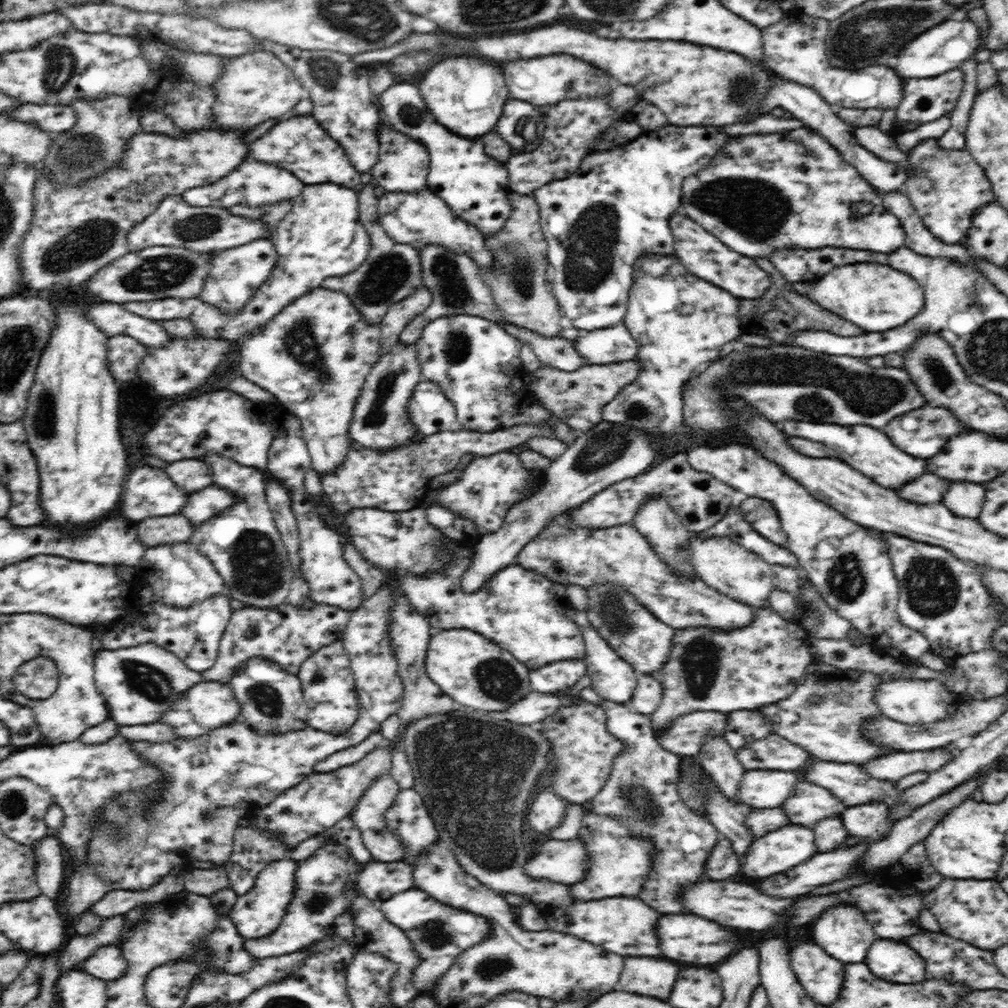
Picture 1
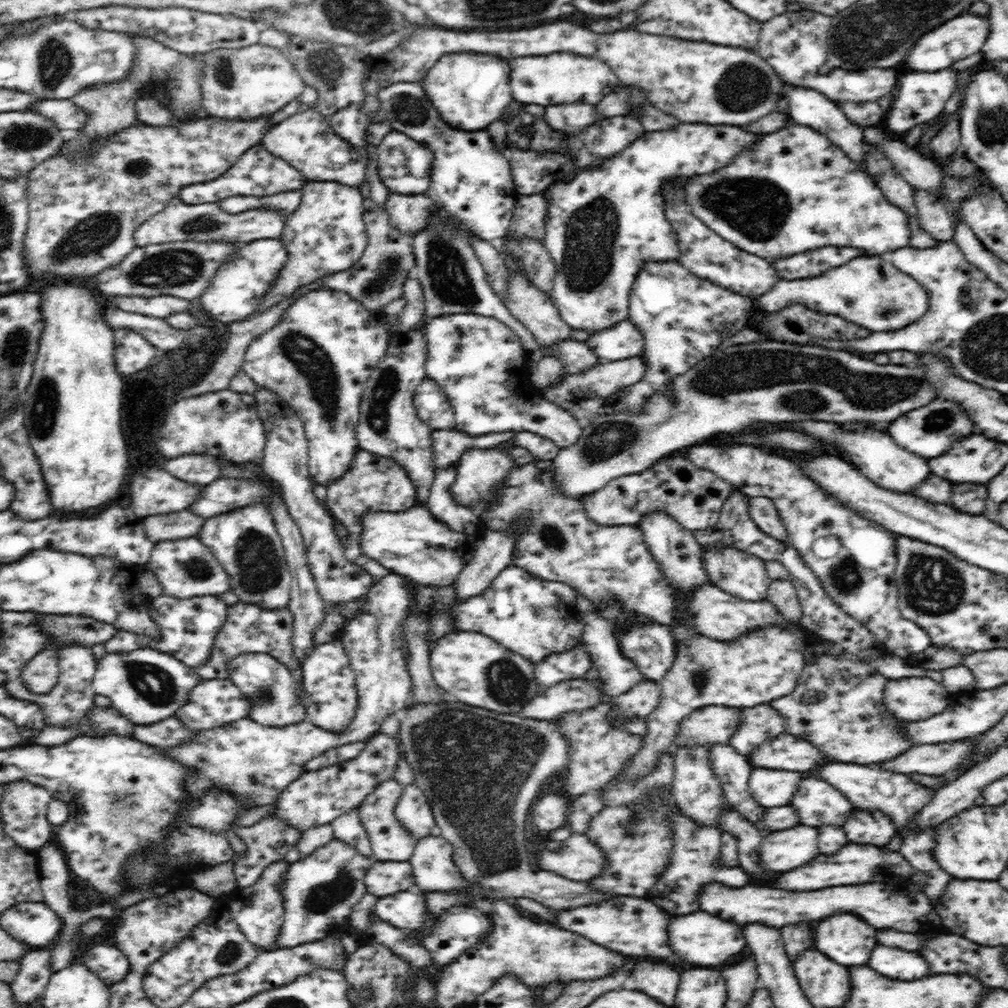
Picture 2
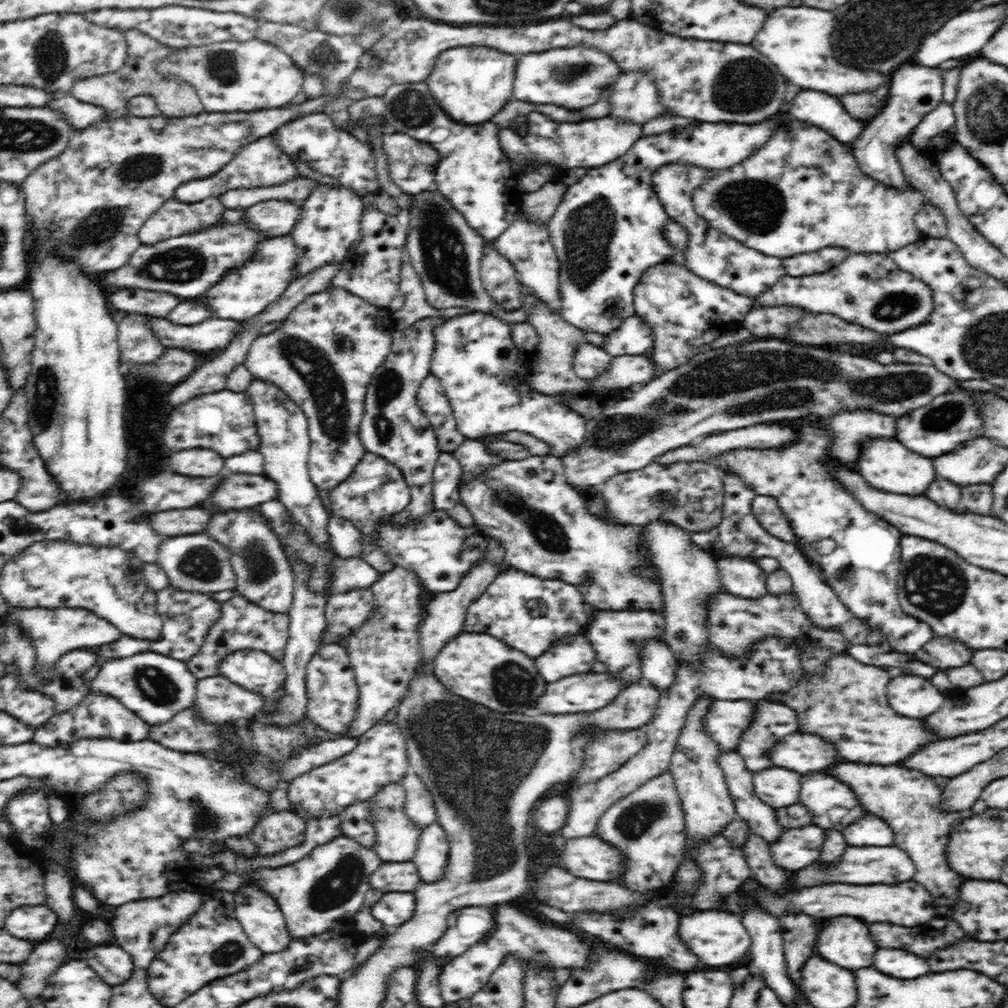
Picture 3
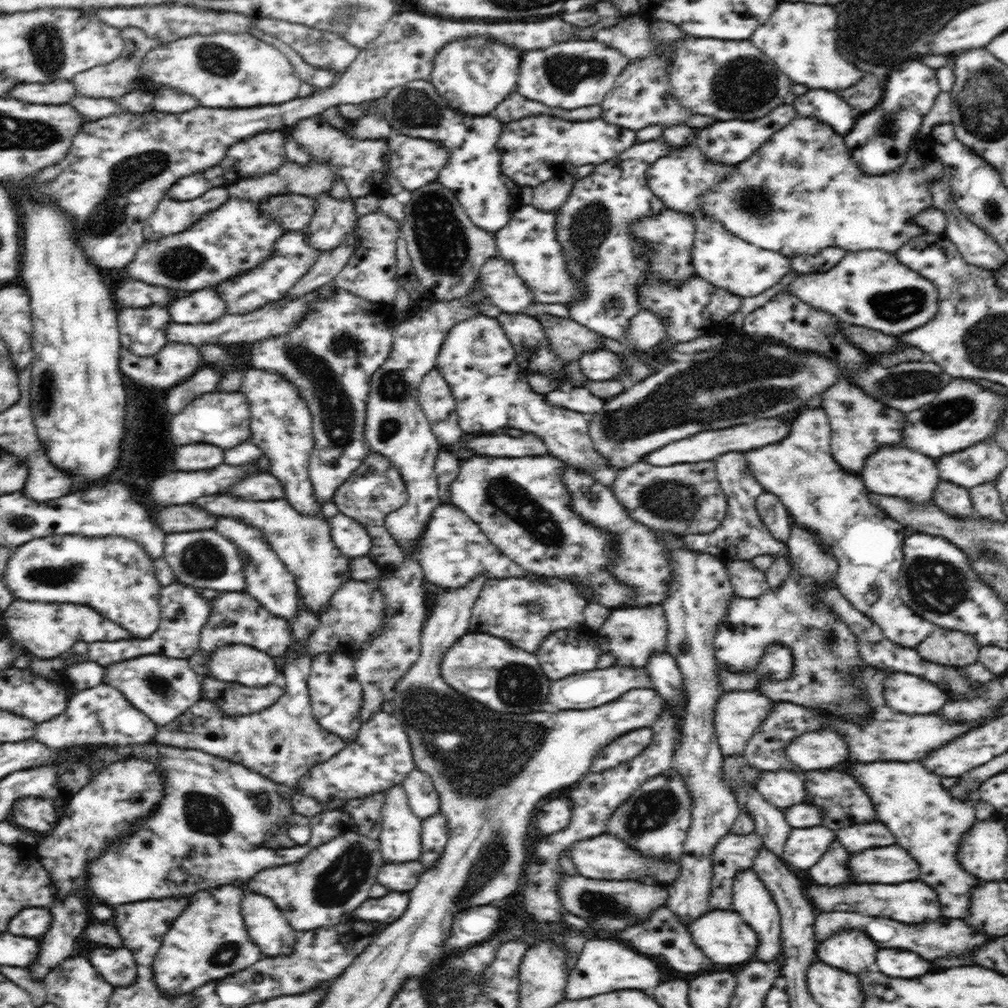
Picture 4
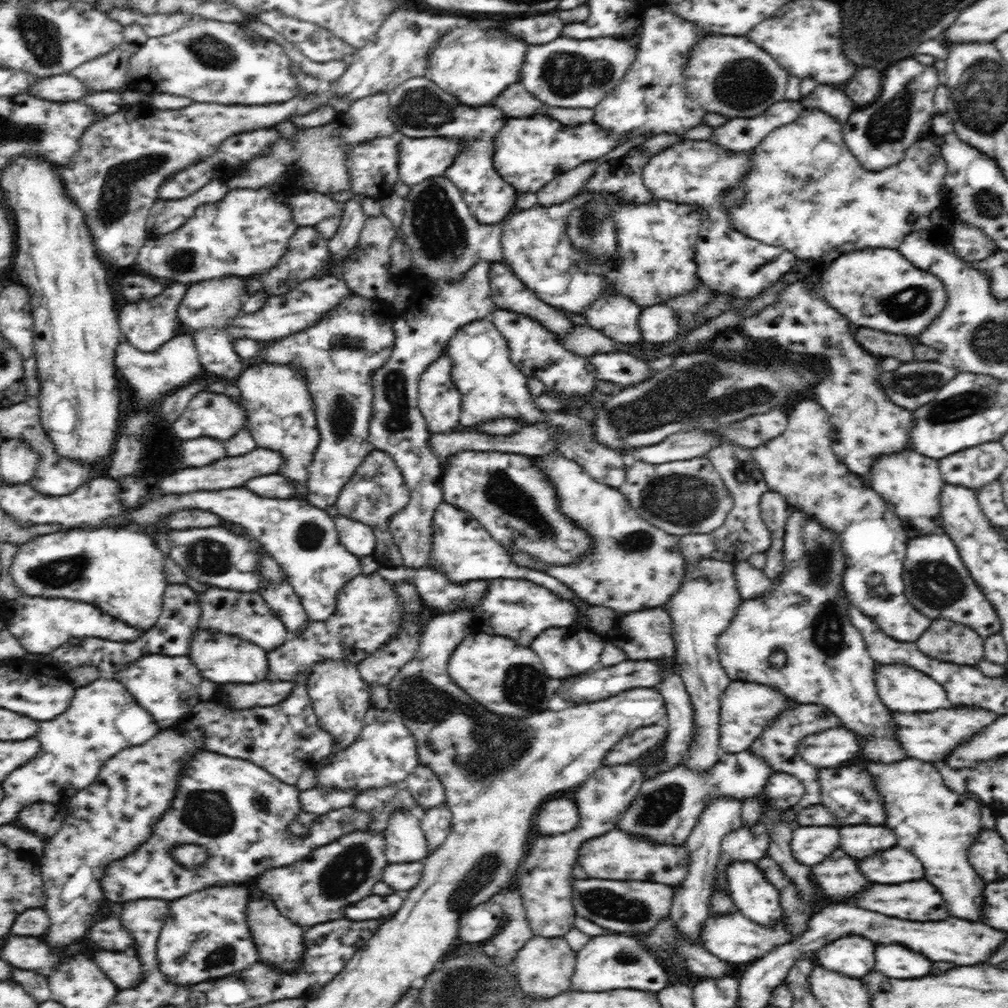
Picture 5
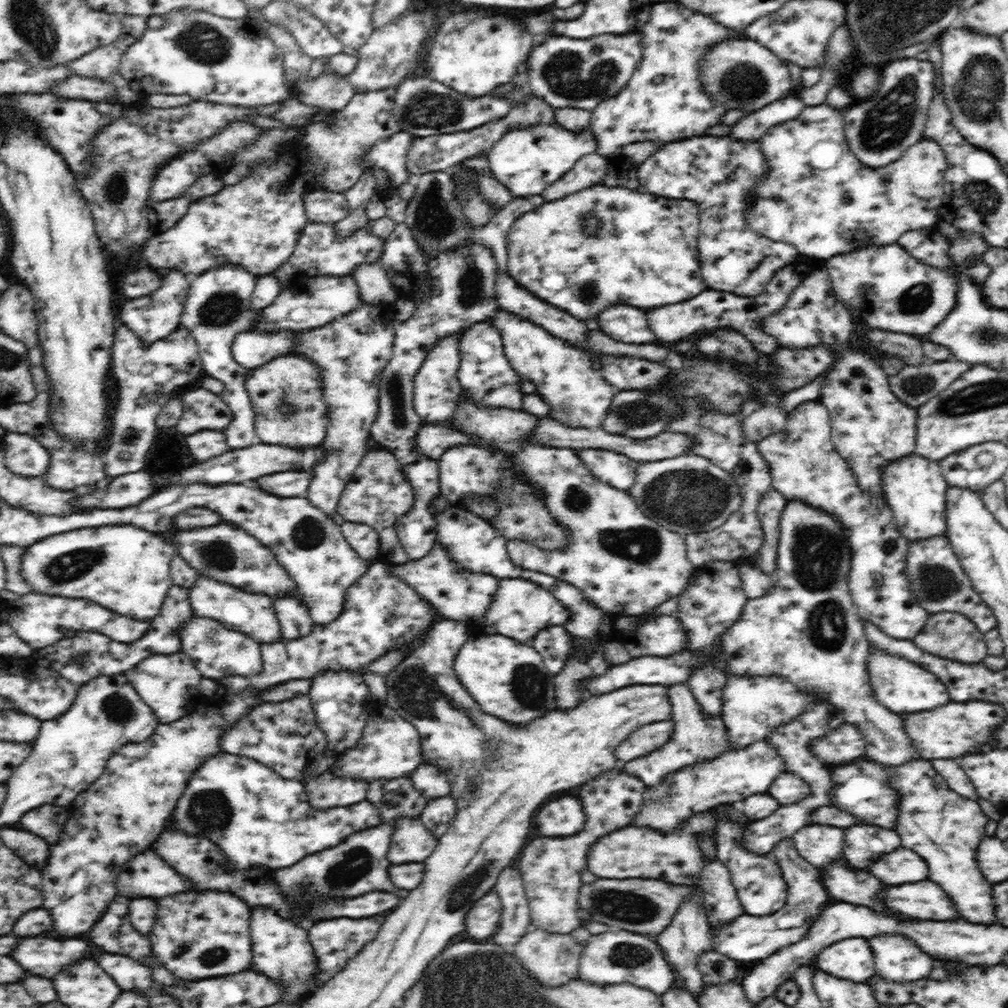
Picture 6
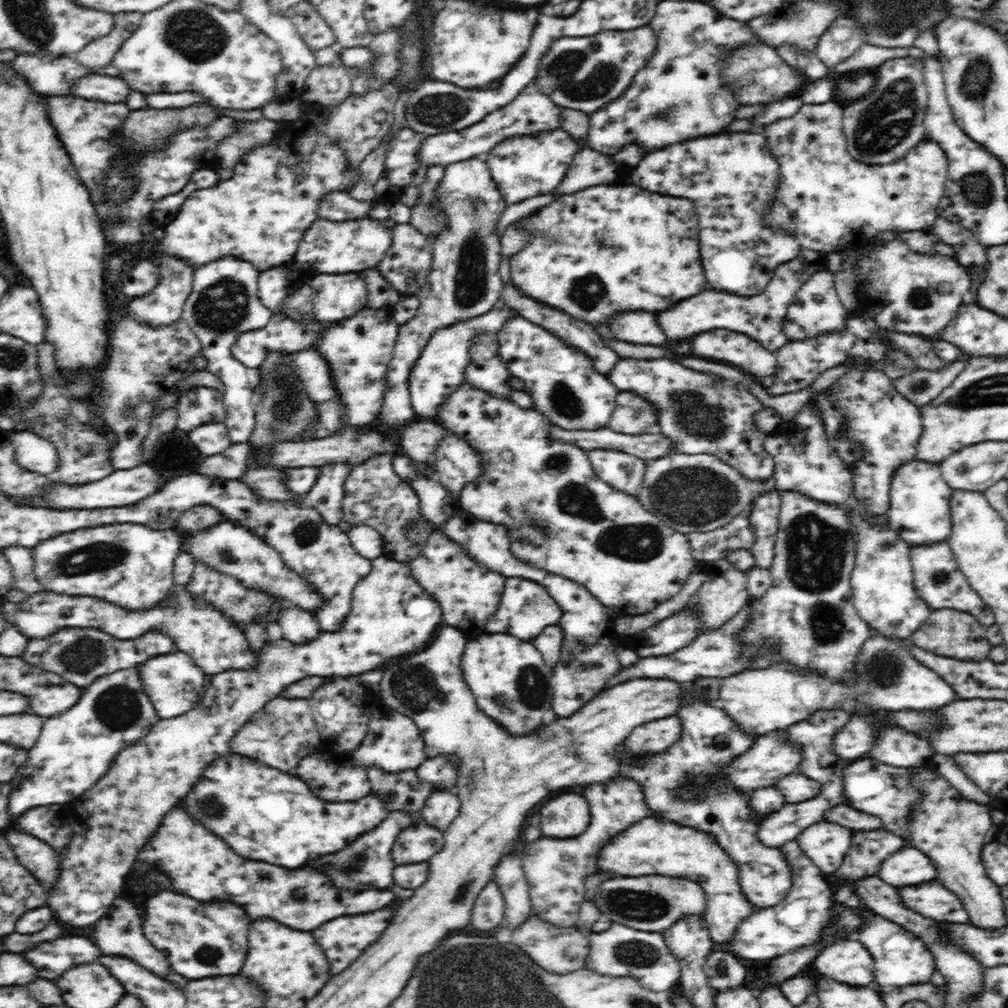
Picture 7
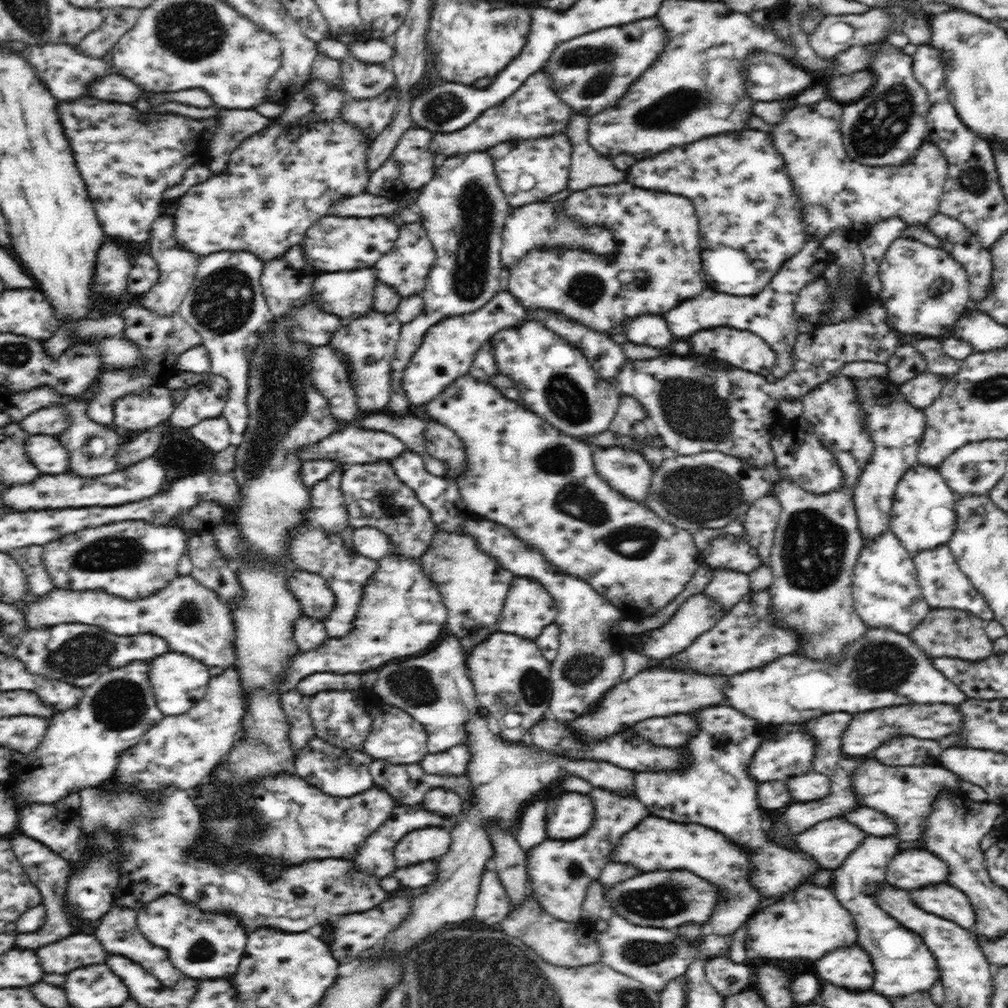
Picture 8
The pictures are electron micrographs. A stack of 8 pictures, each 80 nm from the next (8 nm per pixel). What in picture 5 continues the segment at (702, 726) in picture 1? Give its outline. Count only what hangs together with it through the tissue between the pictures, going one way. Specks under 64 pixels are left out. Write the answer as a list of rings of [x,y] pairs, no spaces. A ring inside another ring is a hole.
[[[731,680],[730,684],[724,688],[721,696],[720,726],[719,726],[719,748],[721,752],[742,752],[749,750],[750,745],[763,734],[763,730],[772,722],[776,716],[782,714],[790,705],[794,705],[791,698],[782,694],[777,688],[771,688],[768,684],[758,684],[757,682]]]

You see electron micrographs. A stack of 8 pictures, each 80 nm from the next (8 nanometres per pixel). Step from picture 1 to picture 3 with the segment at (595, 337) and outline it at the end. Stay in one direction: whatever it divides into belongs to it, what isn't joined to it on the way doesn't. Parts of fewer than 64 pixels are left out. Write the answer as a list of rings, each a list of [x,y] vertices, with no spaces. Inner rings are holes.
[[[629,316],[616,331],[605,336],[601,347],[610,356],[644,355],[653,343],[653,327],[639,316]]]

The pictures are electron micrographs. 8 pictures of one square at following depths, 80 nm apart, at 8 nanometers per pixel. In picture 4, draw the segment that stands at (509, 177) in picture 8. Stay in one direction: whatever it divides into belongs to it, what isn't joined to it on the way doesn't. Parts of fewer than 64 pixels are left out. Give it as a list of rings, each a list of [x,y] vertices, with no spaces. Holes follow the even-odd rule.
[[[530,115],[505,123],[497,147],[500,167],[511,181],[520,187],[536,188],[554,178],[557,171],[584,164],[602,164],[628,150],[636,141],[636,131],[608,124],[602,118],[591,121],[570,122],[550,115]]]

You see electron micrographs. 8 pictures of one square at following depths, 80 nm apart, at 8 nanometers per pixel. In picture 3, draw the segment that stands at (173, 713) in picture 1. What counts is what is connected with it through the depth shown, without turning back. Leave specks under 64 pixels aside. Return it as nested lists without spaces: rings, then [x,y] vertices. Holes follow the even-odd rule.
[[[220,675],[199,679],[191,709],[202,722],[226,724],[252,719],[264,707],[263,696]]]

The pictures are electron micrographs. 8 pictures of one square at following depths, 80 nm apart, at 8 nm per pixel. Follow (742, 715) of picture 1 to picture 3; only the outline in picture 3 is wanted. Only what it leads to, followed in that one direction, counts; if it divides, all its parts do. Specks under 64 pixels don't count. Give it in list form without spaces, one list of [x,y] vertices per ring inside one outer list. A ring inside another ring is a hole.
[[[759,701],[754,718],[739,738],[737,751],[753,773],[772,767],[771,748],[784,736],[799,732],[793,708],[770,702]]]

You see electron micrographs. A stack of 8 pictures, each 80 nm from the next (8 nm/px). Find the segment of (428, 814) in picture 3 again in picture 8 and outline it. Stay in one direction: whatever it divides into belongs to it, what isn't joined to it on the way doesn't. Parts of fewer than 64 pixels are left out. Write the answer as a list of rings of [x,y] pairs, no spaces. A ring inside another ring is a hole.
[[[458,744],[448,748],[446,752],[427,753],[419,762],[424,772],[438,776],[460,776],[467,771],[470,762],[469,748]]]

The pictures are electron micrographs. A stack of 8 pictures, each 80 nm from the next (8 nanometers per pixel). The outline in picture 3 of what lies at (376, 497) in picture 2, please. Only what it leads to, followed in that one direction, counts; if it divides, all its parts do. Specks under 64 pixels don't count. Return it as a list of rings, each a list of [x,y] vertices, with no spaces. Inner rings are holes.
[[[367,453],[346,480],[329,490],[329,496],[332,515],[346,519],[362,533],[363,547],[356,558],[367,562],[380,574],[392,570],[394,566],[388,556],[377,547],[374,532],[386,517],[402,512],[410,504],[410,486],[404,480],[402,471],[388,460]]]

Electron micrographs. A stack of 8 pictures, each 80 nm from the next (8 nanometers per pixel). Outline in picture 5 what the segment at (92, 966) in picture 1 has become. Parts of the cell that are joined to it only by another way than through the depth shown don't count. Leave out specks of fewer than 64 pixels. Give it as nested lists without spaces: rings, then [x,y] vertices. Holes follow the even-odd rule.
[[[96,952],[94,962],[102,968],[102,972],[118,988],[128,988],[130,984],[136,987],[136,982],[142,980],[141,964],[136,956],[126,956],[126,952]]]

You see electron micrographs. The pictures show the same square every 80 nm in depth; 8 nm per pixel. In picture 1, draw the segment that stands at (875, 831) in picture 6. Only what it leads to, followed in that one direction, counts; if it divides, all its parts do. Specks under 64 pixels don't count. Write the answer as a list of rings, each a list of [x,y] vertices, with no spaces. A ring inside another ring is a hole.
[[[882,801],[859,804],[846,807],[841,818],[851,837],[858,837],[869,844],[884,838],[890,832],[894,822],[887,816],[888,809]]]

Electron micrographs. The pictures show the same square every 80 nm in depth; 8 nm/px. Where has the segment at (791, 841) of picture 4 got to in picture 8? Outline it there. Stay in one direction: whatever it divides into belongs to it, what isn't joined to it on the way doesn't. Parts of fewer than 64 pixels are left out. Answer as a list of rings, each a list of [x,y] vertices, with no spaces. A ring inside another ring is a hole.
[[[843,817],[823,820],[795,836],[798,850],[805,852],[826,870],[838,868],[850,852],[866,838],[854,824]]]

